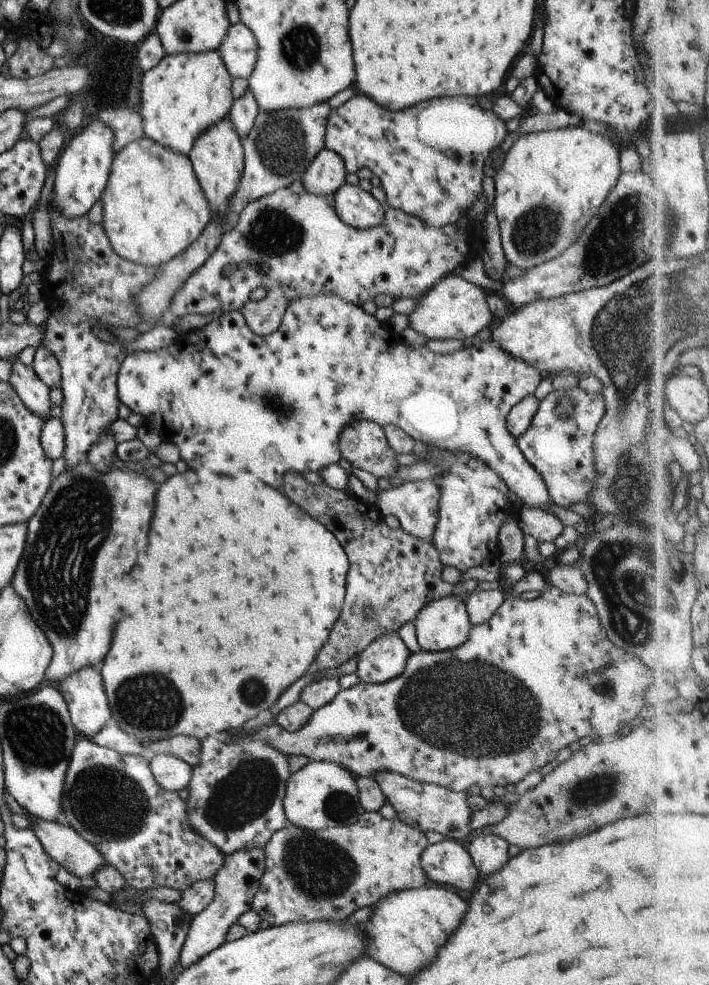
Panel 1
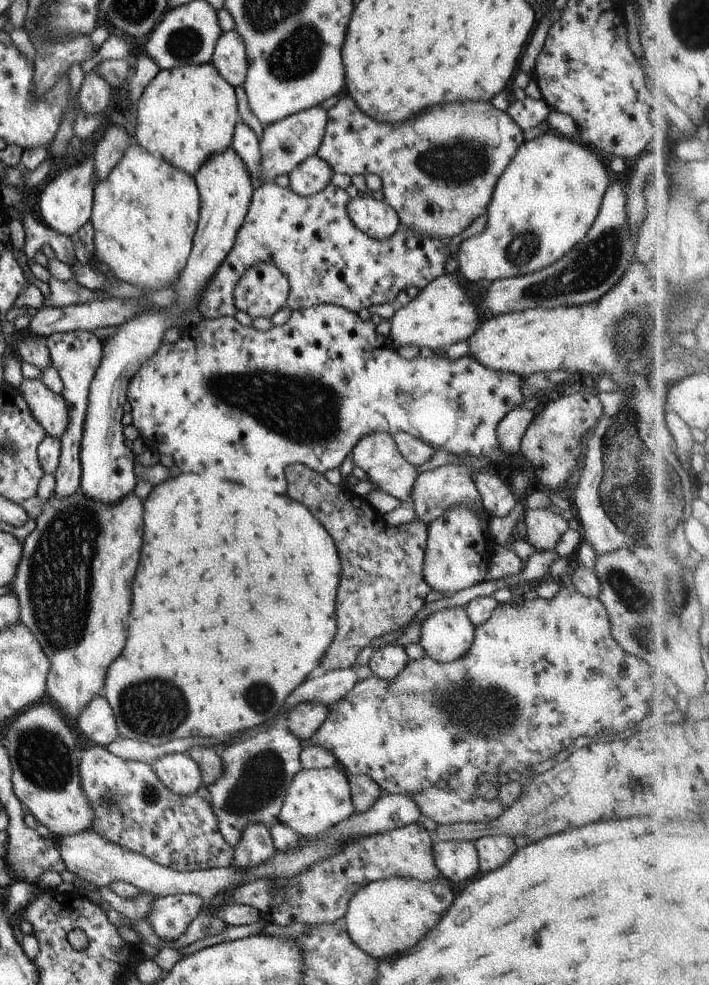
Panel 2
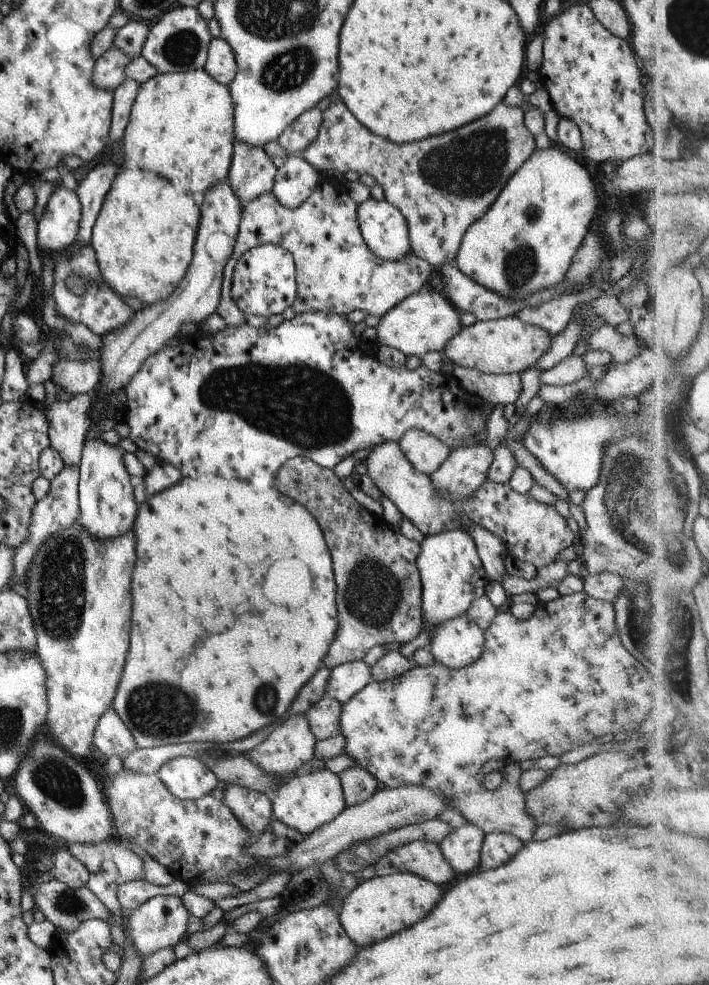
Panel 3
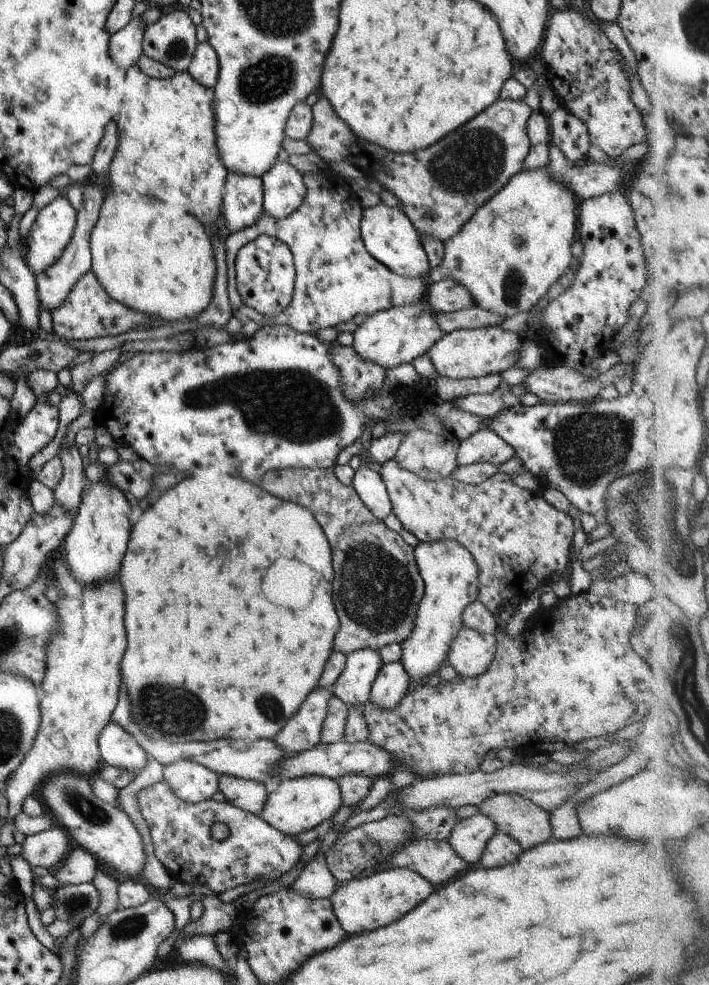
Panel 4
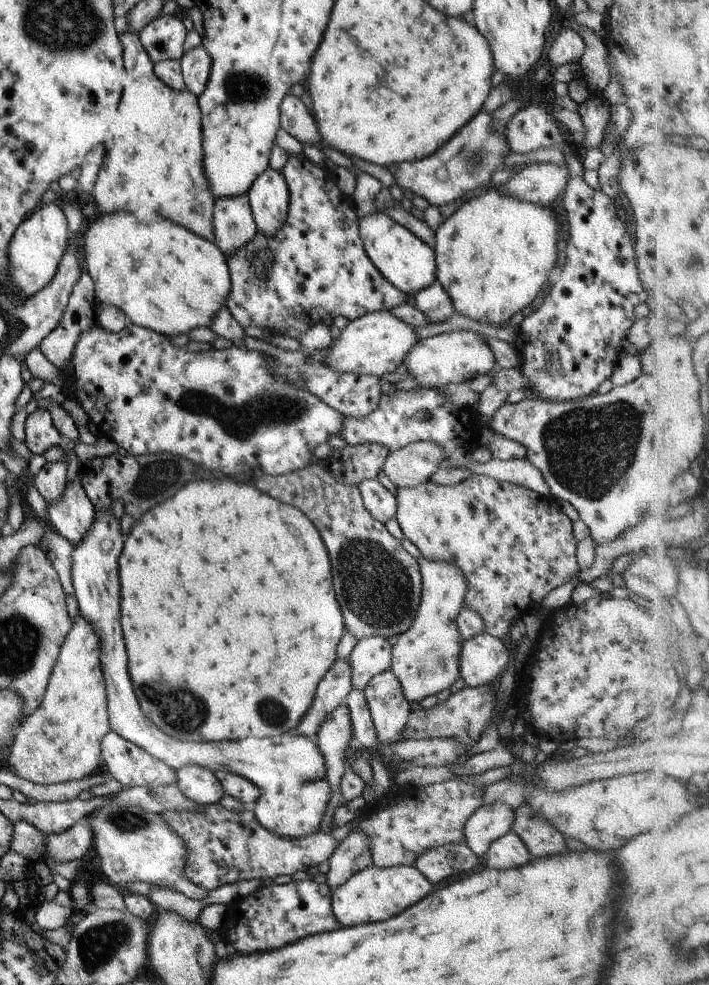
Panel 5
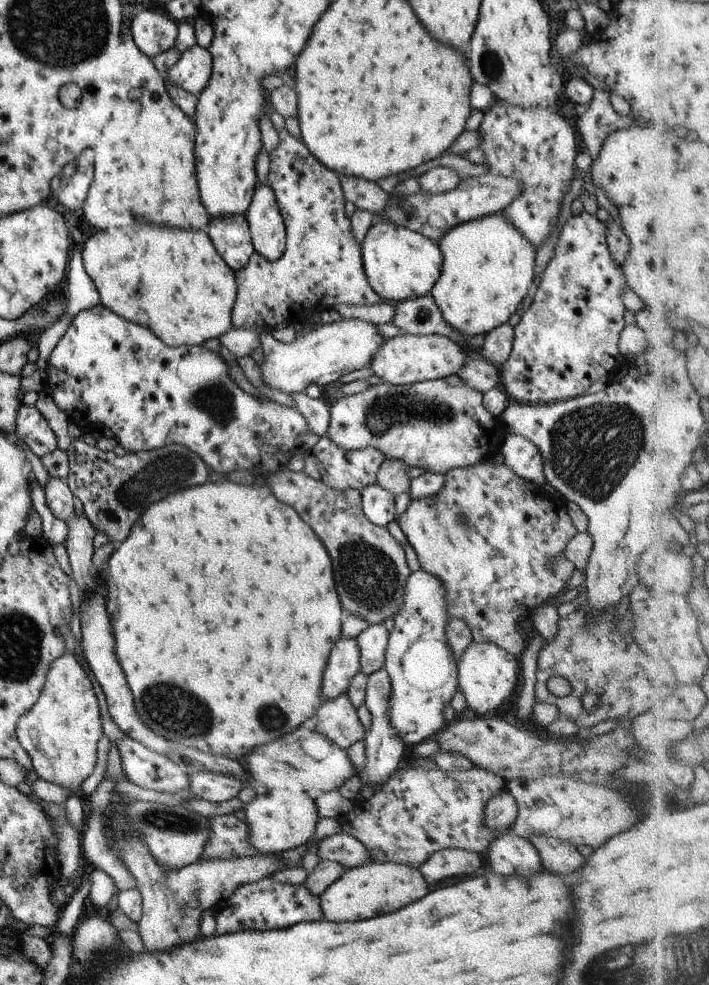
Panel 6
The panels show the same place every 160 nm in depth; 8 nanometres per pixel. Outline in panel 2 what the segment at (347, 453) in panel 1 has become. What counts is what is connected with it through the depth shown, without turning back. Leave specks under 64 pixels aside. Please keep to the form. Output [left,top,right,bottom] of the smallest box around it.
[349,432,418,504]

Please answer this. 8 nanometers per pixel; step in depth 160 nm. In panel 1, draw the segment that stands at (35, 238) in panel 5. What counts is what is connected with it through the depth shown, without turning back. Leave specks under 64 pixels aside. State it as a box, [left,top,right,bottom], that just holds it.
[51,118,114,218]

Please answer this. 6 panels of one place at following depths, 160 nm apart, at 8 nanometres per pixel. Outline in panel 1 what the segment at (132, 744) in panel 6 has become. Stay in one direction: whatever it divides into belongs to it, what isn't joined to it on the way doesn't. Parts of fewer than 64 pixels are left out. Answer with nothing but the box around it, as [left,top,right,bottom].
[53,666,111,738]

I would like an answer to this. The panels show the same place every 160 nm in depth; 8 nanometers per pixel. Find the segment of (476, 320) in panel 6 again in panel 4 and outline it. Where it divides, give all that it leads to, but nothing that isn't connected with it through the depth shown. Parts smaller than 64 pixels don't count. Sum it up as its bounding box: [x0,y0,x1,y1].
[428,165,577,318]

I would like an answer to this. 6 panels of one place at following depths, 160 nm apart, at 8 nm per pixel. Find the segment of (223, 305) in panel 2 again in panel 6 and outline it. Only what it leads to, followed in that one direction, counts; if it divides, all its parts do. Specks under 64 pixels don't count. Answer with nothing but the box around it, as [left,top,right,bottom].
[231,131,381,331]

